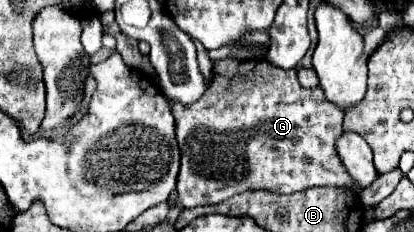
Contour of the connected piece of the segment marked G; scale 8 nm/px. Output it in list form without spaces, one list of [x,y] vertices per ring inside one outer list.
[[[218,60],[212,68],[212,84],[206,94],[188,108],[180,108],[172,102],[176,118],[176,140],[182,152],[182,166],[178,174],[178,200],[184,208],[196,208],[202,204],[220,204],[246,190],[268,190],[276,194],[292,194],[314,186],[348,188],[348,192],[360,194],[360,188],[352,188],[348,172],[336,156],[336,136],[342,130],[344,112],[332,108],[318,88],[300,88],[296,70],[282,70],[268,60]]]

